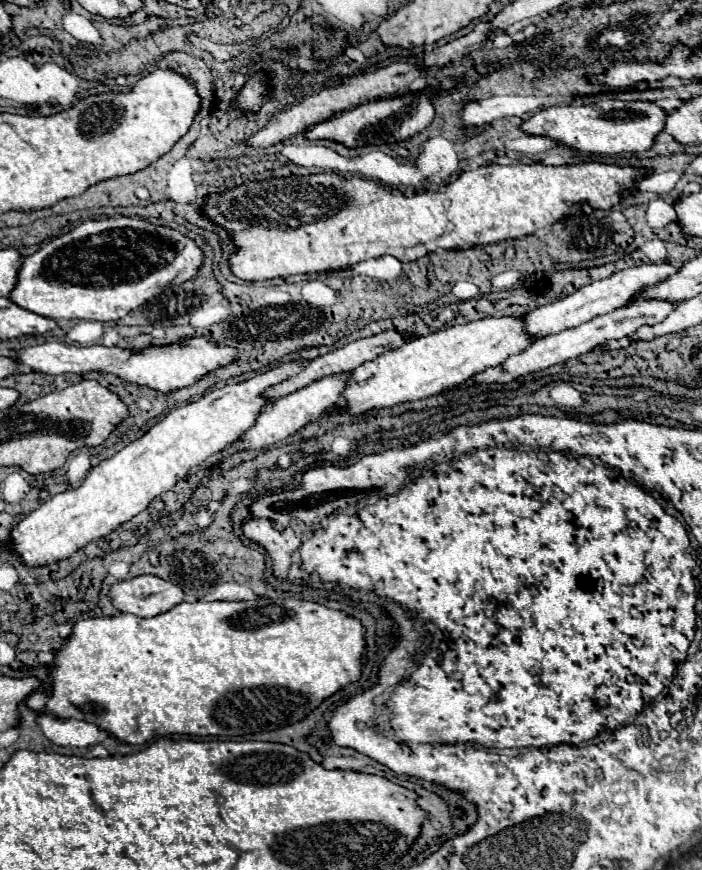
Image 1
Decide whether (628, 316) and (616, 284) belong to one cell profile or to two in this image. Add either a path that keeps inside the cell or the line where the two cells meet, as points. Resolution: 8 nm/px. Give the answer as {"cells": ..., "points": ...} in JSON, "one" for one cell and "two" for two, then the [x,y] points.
{"cells":"two","points":[[588,322],[592,318],[596,318],[596,316],[609,314],[618,308],[624,308],[624,306],[627,306],[636,299]]}

